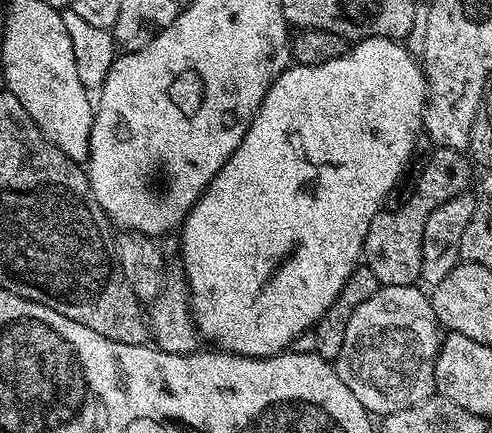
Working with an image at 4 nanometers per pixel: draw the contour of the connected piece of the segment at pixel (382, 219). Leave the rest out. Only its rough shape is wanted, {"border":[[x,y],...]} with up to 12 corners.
{"border":[[442,148],[405,204],[369,224],[362,261],[380,286],[420,281],[425,220],[470,187]]}

